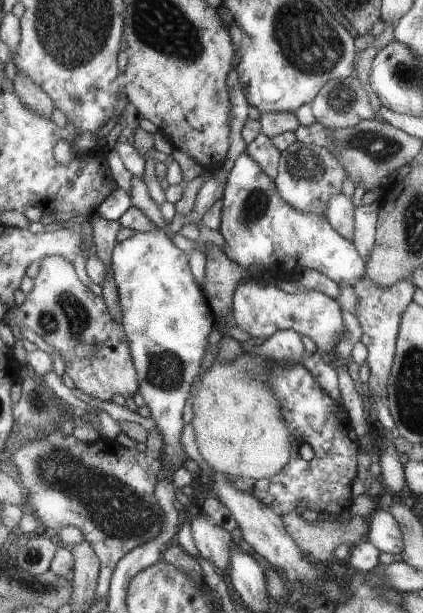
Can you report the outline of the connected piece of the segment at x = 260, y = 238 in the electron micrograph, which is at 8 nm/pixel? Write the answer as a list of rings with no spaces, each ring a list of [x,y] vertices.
[[[244,151],[235,160],[229,170],[227,182],[223,187],[220,223],[217,228],[223,238],[222,252],[238,266],[251,270],[259,267],[259,272],[241,279],[233,290],[230,322],[245,330],[254,338],[268,338],[280,329],[292,329],[298,334],[308,336],[314,342],[317,352],[325,357],[333,352],[333,348],[346,332],[342,325],[339,304],[336,299],[327,297],[316,291],[302,291],[289,294],[278,288],[279,280],[290,280],[292,276],[298,278],[302,269],[314,269],[336,282],[343,280],[352,286],[365,273],[365,262],[353,242],[342,238],[331,226],[324,215],[311,215],[291,207],[278,194],[275,182],[251,159]]]

